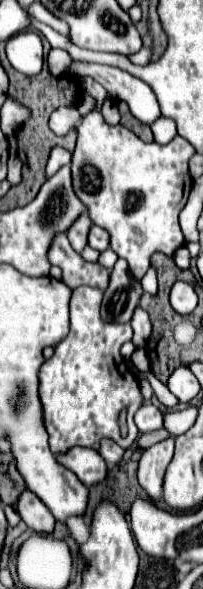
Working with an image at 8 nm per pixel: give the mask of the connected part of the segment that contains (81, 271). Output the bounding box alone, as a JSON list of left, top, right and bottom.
[49,234,109,290]

